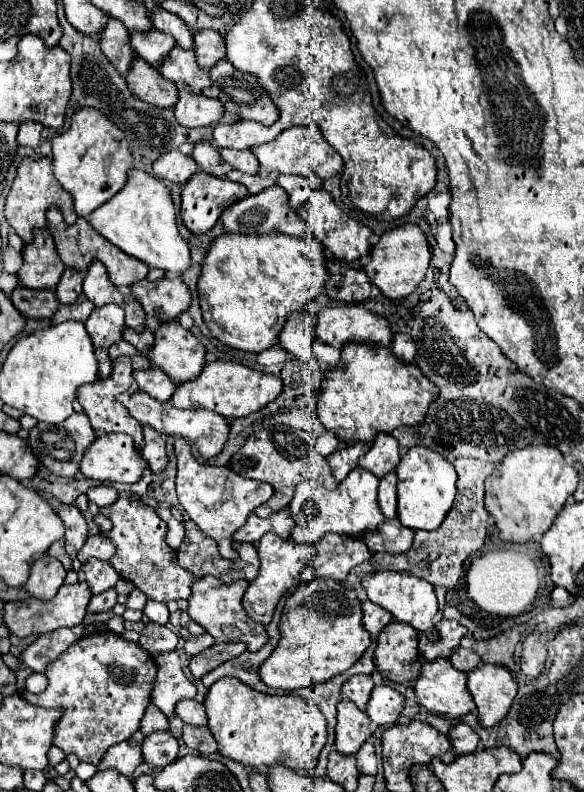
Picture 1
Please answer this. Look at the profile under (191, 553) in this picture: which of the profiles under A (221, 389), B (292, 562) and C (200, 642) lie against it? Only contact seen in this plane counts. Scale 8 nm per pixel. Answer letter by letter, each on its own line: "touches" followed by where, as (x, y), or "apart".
A: apart
B: touches (259, 563)
C: apart

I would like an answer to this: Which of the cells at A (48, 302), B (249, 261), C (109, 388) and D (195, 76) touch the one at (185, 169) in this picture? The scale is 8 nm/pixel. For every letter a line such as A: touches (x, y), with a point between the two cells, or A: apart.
A: apart
B: apart
C: apart
D: apart

